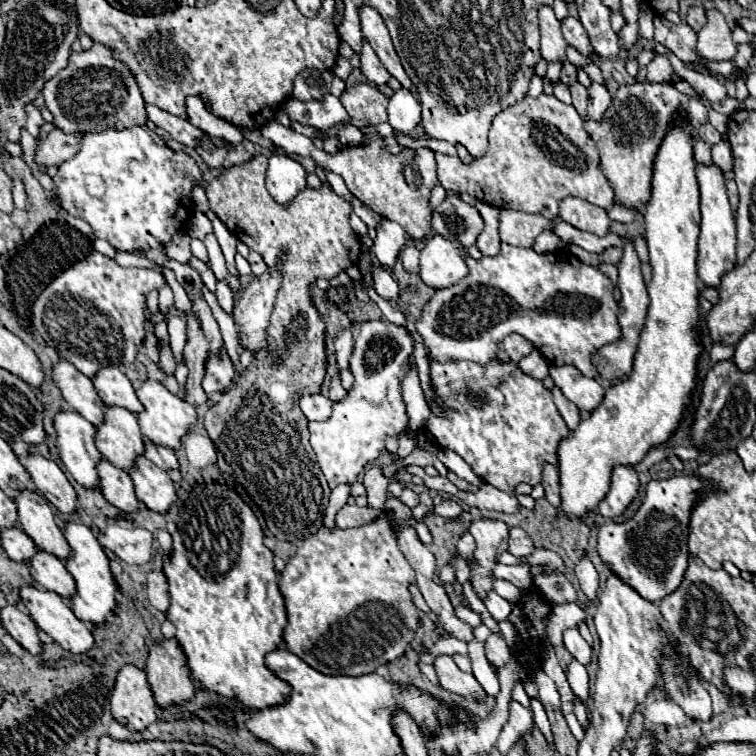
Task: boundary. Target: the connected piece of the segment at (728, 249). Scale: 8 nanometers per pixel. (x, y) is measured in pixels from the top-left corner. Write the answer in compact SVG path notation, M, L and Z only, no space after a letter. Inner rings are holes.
M697 166L697 184L701 194L701 234L699 234L699 278L709 288L719 288L721 276L733 270L735 256L735 230L733 214L725 192L725 178L721 170L711 166Z

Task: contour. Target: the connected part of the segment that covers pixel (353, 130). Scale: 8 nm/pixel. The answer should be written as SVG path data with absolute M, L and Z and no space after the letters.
M346 123L339 135L339 141L343 147L349 145L358 145L362 139L362 132L351 123Z

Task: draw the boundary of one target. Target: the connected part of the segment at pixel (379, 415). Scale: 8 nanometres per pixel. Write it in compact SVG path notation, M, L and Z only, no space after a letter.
M367 320L357 328L355 348L349 360L349 370L355 380L351 390L343 400L333 402L333 414L327 422L309 422L309 444L331 488L345 482L353 484L365 464L385 452L385 438L399 436L407 428L409 416L401 384L409 370L413 350L413 332L389 320Z

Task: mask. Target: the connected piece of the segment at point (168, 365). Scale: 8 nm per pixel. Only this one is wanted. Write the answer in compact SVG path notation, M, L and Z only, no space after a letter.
M161 342L161 346L163 346L163 350L161 350L161 370L165 374L173 374L175 368L177 368L177 360L173 358L173 354L171 354L171 350L165 342Z

